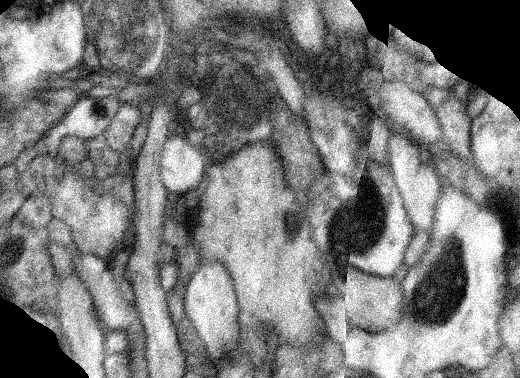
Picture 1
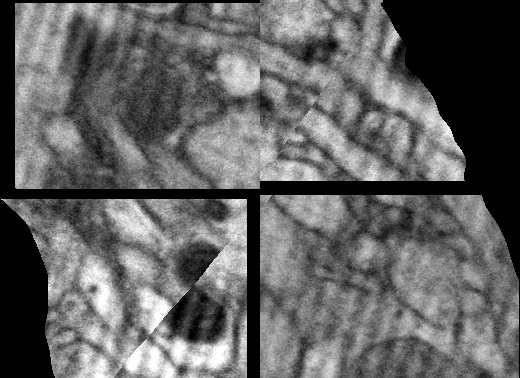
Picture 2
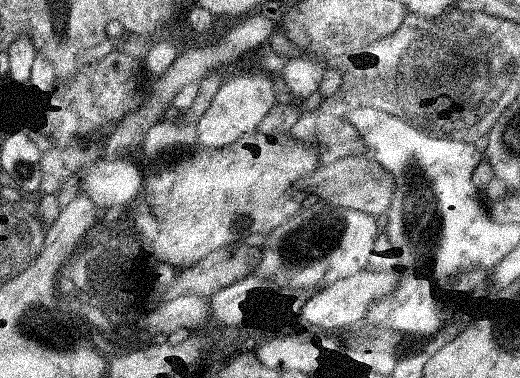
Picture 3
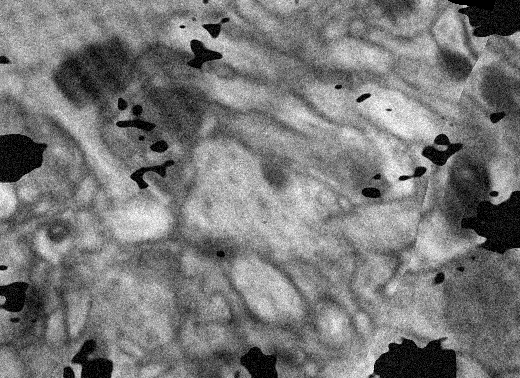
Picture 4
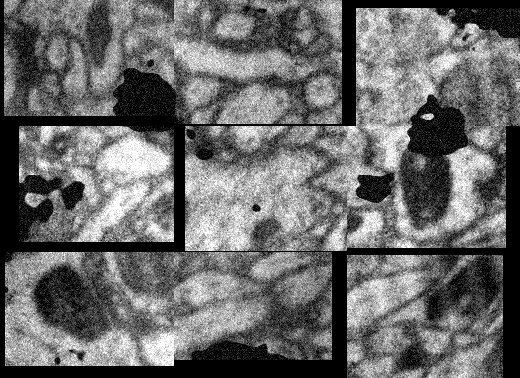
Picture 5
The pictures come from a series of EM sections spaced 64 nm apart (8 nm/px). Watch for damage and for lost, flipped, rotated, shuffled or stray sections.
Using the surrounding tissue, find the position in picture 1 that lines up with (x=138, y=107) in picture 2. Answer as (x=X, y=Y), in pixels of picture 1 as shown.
(x=252, y=86)

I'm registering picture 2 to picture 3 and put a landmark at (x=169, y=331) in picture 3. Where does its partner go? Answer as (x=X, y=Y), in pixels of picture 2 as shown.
(x=117, y=165)

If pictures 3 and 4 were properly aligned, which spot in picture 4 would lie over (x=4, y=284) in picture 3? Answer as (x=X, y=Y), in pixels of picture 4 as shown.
(x=44, y=114)

